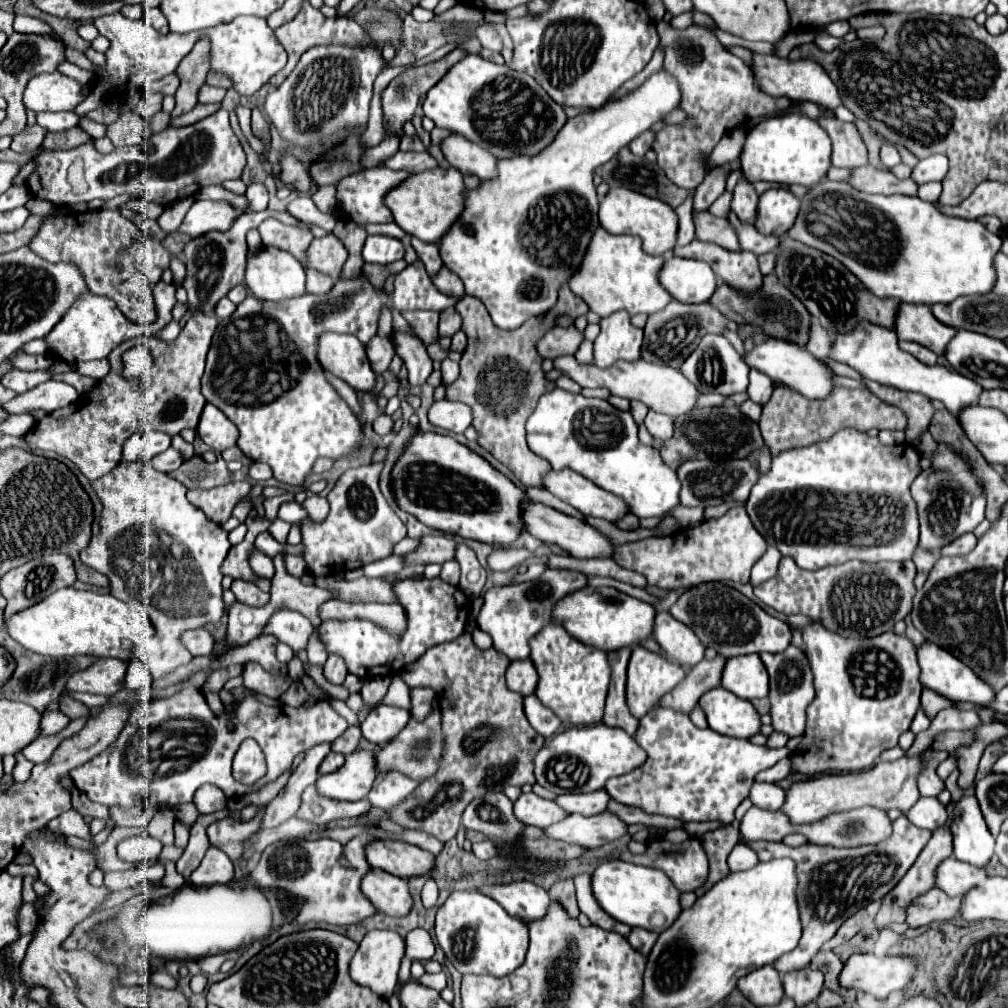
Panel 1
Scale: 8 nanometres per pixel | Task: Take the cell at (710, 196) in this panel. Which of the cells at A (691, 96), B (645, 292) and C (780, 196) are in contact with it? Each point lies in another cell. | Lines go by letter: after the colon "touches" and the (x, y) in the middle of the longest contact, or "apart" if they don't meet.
A: touches (702, 180)
B: apart
C: apart

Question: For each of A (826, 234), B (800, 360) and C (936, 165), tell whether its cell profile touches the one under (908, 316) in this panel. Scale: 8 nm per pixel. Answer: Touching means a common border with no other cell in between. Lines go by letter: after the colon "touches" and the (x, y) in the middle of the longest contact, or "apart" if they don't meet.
A: touches (916, 303)
B: apart
C: apart

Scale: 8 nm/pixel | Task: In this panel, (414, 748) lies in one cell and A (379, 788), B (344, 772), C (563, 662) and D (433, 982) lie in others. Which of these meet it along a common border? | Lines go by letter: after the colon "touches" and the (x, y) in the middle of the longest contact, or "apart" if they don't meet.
A: touches (400, 771)
B: touches (375, 762)
C: apart
D: apart

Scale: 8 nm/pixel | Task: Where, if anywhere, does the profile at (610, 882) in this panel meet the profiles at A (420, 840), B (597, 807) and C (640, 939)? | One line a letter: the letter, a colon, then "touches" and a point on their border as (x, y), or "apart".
A: apart
B: apart
C: touches (646, 929)

